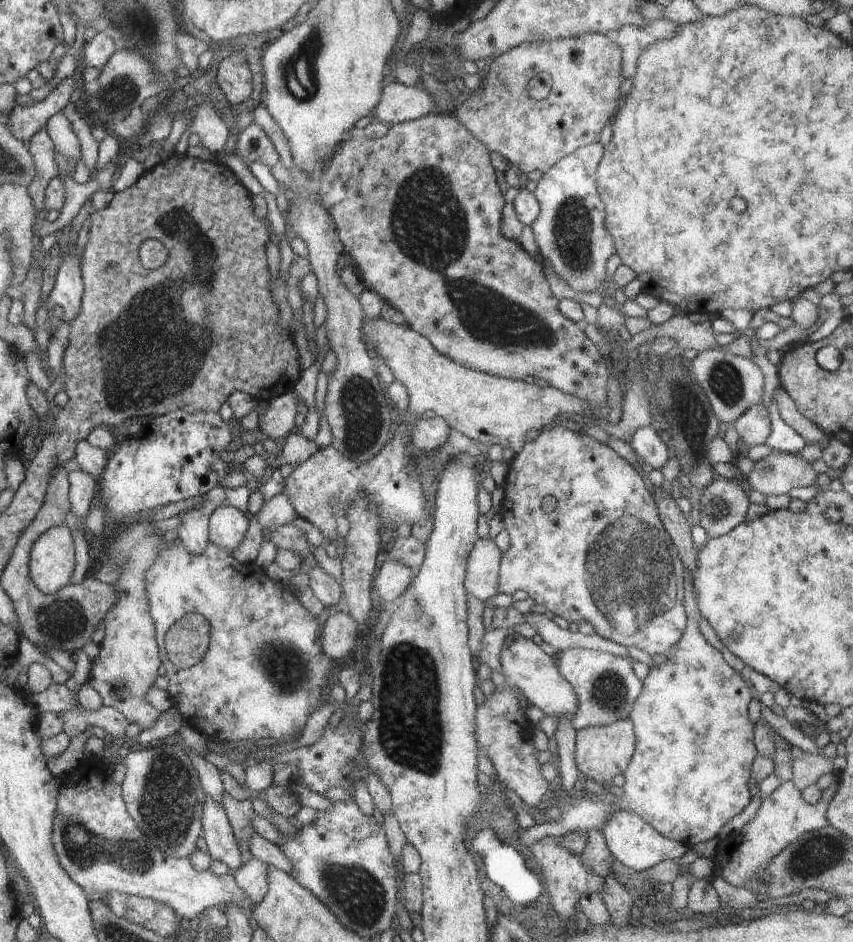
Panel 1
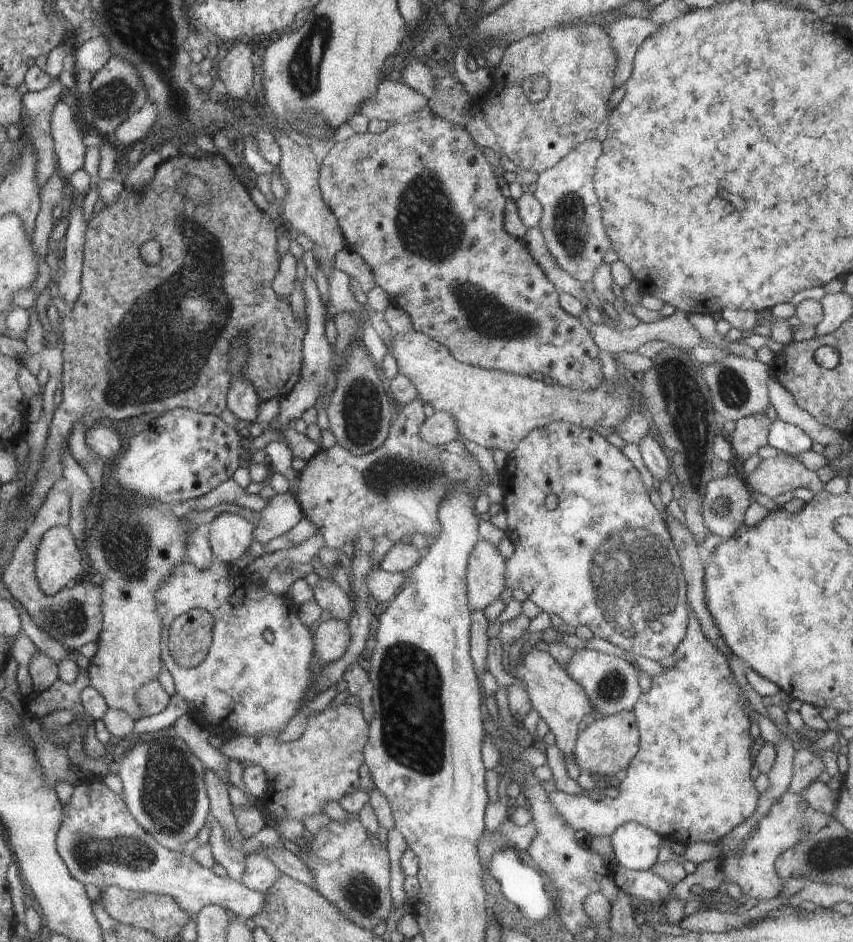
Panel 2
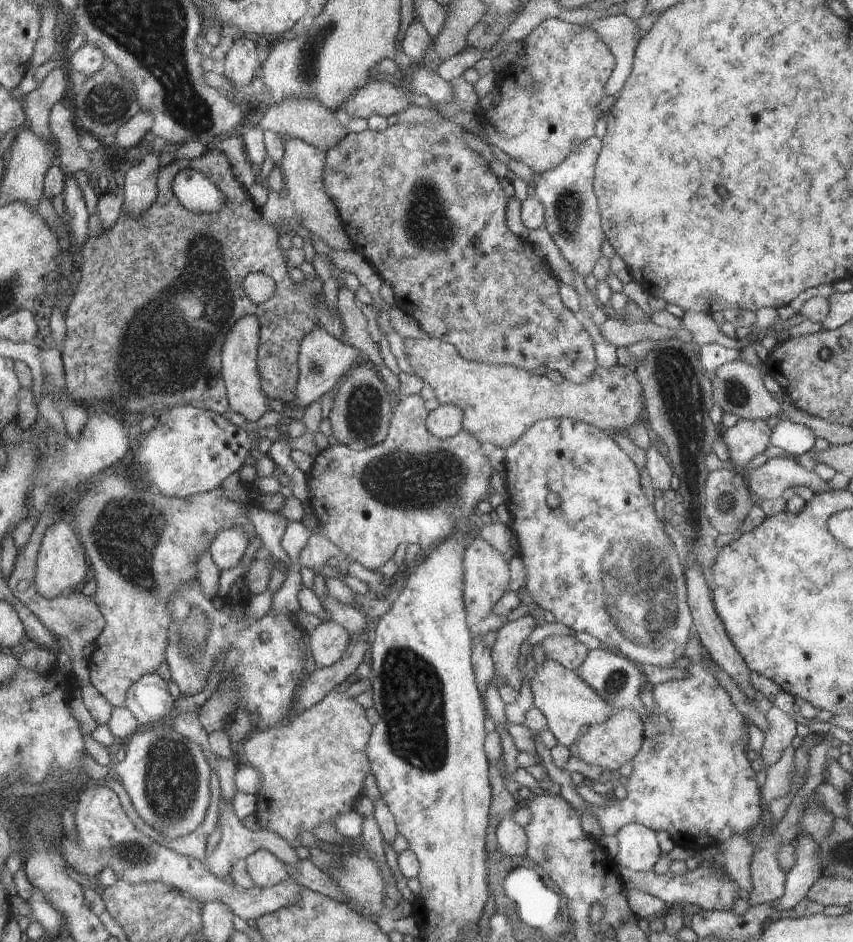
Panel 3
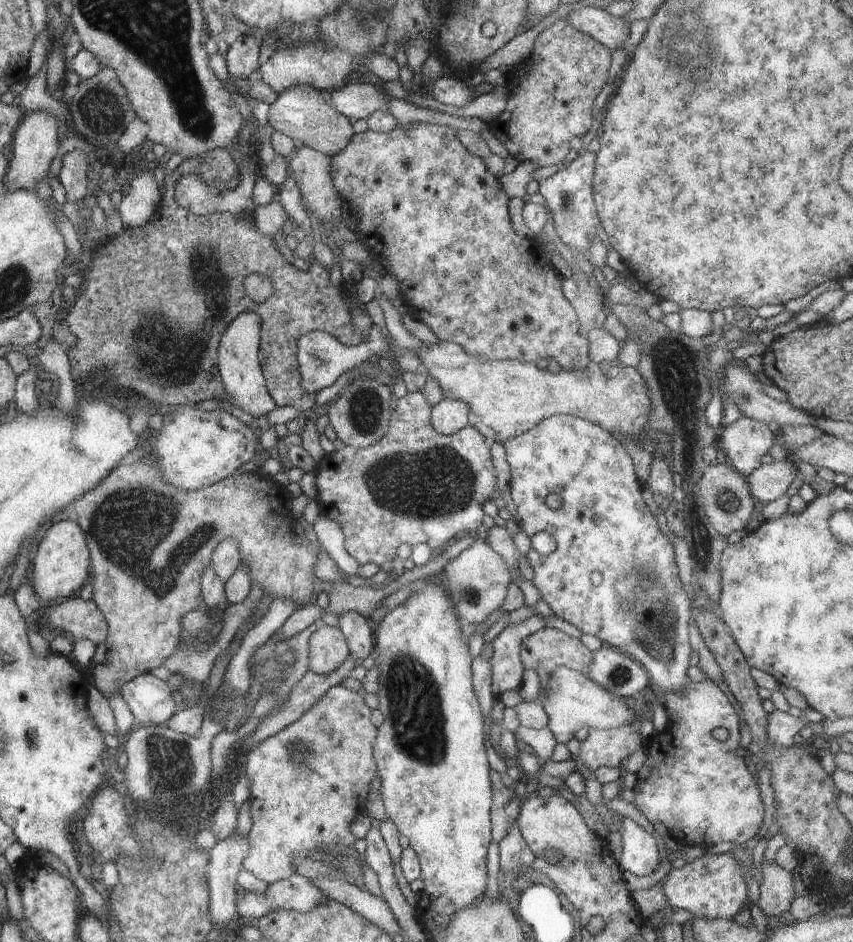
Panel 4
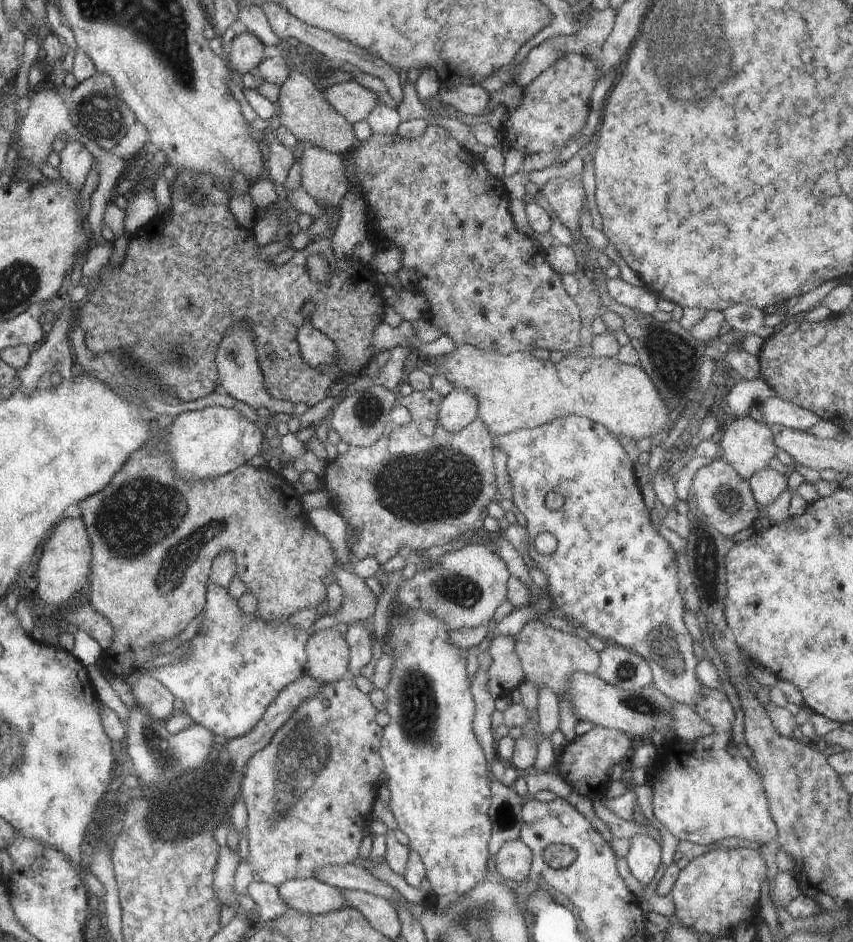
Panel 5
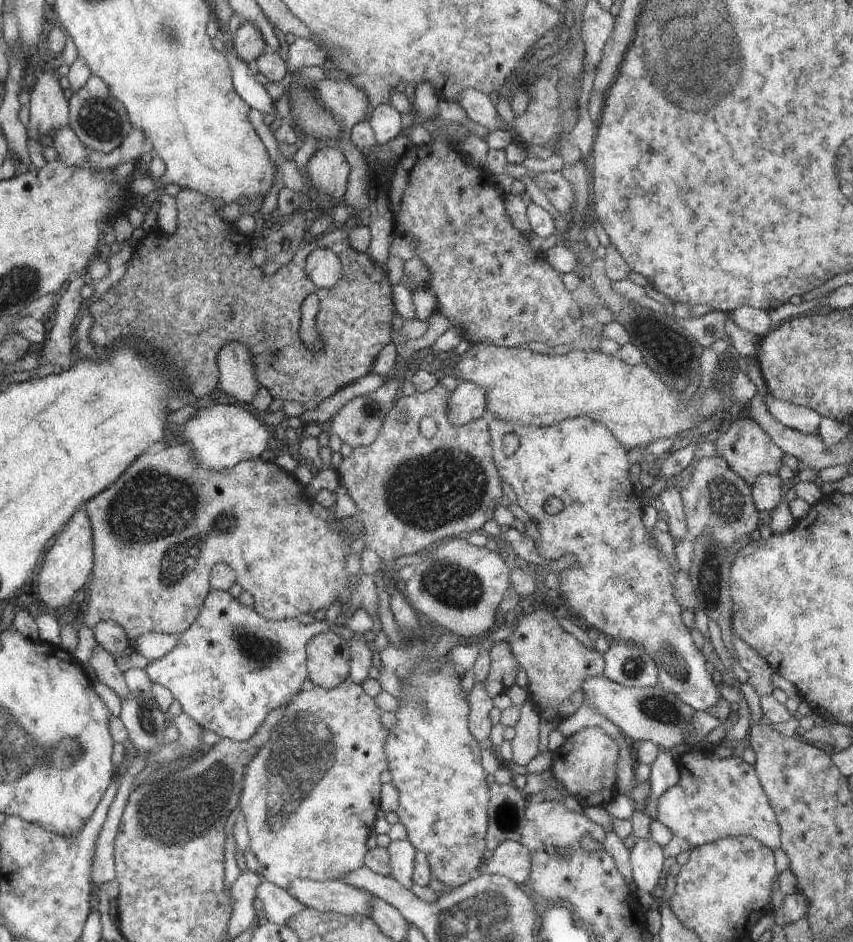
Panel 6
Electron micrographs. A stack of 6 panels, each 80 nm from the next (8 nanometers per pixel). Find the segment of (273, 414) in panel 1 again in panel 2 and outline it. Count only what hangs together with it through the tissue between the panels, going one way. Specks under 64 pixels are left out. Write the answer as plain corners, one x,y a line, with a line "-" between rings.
308,274
305,277
303,287
305,299
305,314
306,314
306,328
307,331
303,336
303,367
301,368
301,377
299,381
294,385
292,392
279,401
279,414
271,422
271,428
282,432
284,428
293,425
293,423
300,419
302,413
306,412
308,408
316,404
320,391
325,388
326,376
332,368
334,368
334,354
332,352
330,344
326,340
324,335
325,330
325,316
326,307
322,306
322,300
320,300
320,294
316,288
315,280

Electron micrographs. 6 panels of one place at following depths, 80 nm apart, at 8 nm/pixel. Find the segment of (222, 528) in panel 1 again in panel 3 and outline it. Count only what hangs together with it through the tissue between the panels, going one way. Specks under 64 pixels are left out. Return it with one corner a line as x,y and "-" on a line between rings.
240,526
218,530
210,544
209,554
219,571
234,569
249,545
248,536

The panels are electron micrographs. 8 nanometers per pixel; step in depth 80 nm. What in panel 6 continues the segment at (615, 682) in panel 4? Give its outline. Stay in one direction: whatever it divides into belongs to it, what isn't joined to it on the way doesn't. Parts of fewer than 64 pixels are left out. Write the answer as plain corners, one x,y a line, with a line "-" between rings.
613,641
603,654
602,676
625,687
656,687
658,671
654,660
634,643

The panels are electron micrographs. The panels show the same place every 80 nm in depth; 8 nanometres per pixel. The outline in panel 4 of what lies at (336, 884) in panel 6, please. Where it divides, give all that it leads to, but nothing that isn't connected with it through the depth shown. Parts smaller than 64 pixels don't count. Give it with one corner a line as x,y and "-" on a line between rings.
294,875
268,885
263,893
238,889
235,905
237,918
262,918
280,909
305,913
327,900
307,878

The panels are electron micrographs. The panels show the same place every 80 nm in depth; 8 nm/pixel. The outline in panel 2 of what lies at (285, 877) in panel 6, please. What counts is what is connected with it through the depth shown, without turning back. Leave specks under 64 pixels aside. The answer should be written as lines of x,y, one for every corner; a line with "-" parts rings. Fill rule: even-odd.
330,704
319,714
310,716
302,737
294,742
278,743
277,735
272,737
266,735
229,736
219,748
219,751
229,760
254,763
262,766
266,771
269,789
263,798
264,807
272,813
273,819
286,816
286,818
294,818
302,822
305,816
323,812
321,806
328,801
340,803
340,798
345,794
362,790
358,768
364,763
363,748
369,735
369,723
363,717
360,707
346,704
332,708
329,706
-
254,852
245,857
245,869
239,882
250,890
264,895
280,873
276,866
265,856

